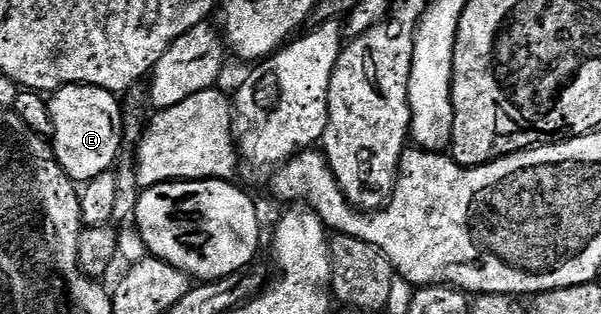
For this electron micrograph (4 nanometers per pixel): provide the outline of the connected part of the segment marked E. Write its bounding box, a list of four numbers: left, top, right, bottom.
[48,86,123,184]

